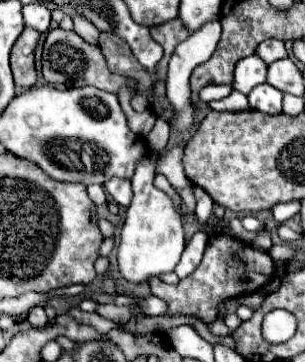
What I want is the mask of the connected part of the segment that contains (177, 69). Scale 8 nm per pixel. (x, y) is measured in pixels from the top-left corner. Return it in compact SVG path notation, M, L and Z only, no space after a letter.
M218 19L214 21L208 21L204 23L198 31L194 31L186 41L182 41L176 49L174 49L174 55L170 59L170 67L168 67L168 79L166 79L166 95L170 99L170 105L172 109L176 111L174 119L170 121L176 129L184 131L192 125L192 115L194 115L194 107L190 103L190 73L204 61L208 61L220 41L220 33L222 33L222 25Z

